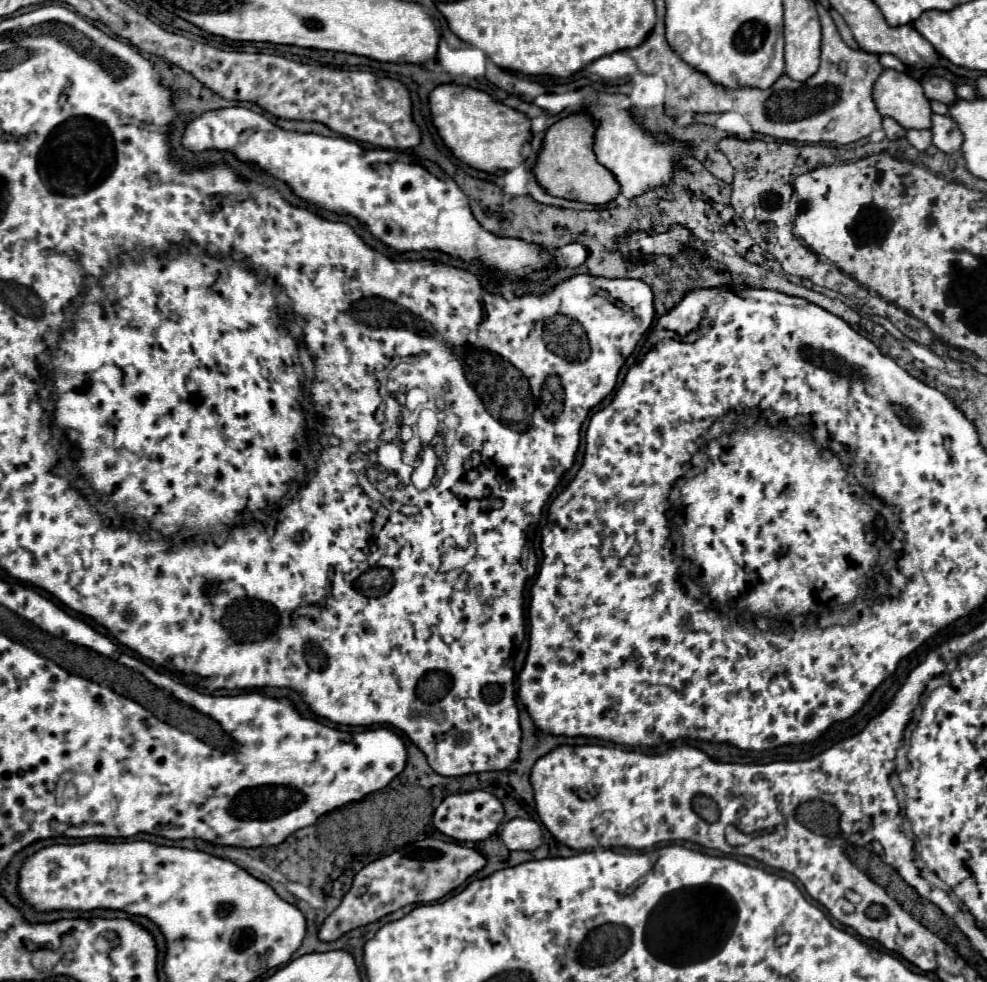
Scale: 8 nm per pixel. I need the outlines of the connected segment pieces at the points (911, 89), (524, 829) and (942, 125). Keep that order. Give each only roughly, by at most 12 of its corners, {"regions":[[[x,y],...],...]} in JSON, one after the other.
{"regions":[[[883,70],[873,84],[881,116],[903,128],[929,128],[919,80]],[[513,818],[501,840],[509,850],[535,850],[543,832],[535,820]],[[933,114],[929,130],[943,152],[959,150],[963,138],[949,116]]]}

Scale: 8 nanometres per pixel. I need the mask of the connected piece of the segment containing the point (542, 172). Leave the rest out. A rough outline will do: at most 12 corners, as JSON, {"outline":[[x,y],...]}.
{"outline":[[593,120],[547,130],[533,166],[557,198],[611,202],[617,180],[597,164]]}

